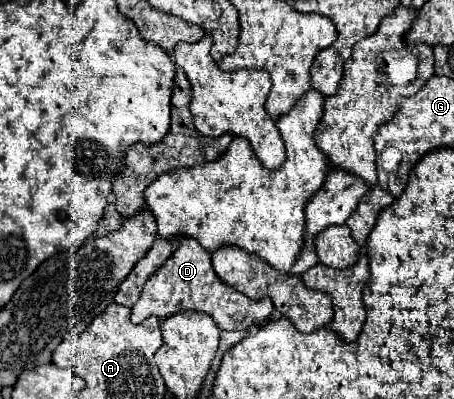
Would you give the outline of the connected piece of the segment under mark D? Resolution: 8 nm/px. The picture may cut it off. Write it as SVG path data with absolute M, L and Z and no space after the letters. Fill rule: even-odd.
M179 240L179 248L171 254L171 258L157 270L157 274L153 274L145 282L139 300L131 308L131 320L133 324L141 324L149 316L165 320L173 314L189 310L209 314L221 330L247 330L253 324L263 324L269 320L273 302L249 300L247 296L241 296L241 292L229 288L227 284L221 284L211 268L209 252L205 252L197 244L197 240Z

